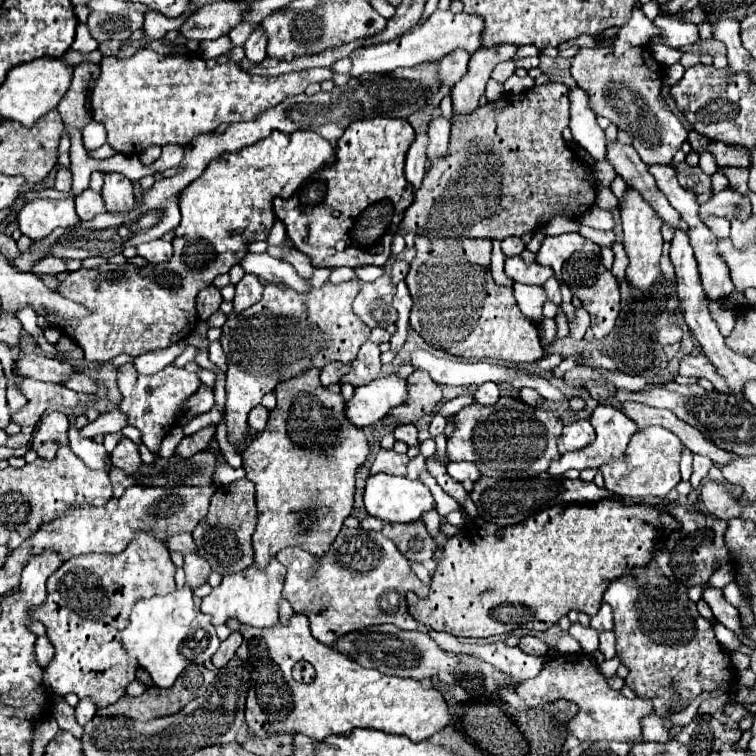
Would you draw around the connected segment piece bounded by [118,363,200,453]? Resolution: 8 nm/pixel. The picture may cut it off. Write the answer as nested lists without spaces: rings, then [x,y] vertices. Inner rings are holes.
[[[132,363],[118,367],[118,389],[124,395],[120,409],[128,415],[128,423],[140,429],[142,443],[152,451],[158,453],[162,439],[168,431],[176,425],[178,407],[200,387],[200,379],[196,373],[188,373],[186,369],[178,369],[174,365],[164,367],[154,375],[140,375]]]

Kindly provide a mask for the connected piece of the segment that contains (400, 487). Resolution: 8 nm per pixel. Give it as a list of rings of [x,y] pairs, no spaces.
[[[386,473],[370,475],[364,487],[364,507],[368,515],[378,517],[388,523],[410,523],[422,519],[422,513],[434,509],[434,497],[428,487],[420,481],[410,481],[408,477],[394,477]]]

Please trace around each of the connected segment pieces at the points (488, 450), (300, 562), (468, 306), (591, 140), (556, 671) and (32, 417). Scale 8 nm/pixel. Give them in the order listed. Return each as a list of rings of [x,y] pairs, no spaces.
[[[500,397],[494,407],[484,405],[470,405],[458,413],[458,429],[448,439],[448,455],[450,461],[472,461],[482,475],[496,477],[496,479],[528,479],[540,473],[546,473],[550,463],[560,457],[556,443],[562,433],[562,421],[554,411],[544,411],[530,407],[514,397]]]
[[[342,527],[330,553],[326,553],[318,567],[314,555],[300,547],[282,549],[276,559],[288,569],[282,591],[284,599],[292,605],[294,613],[302,613],[310,619],[312,635],[324,645],[334,645],[336,639],[346,633],[382,623],[392,623],[406,631],[430,631],[426,625],[414,621],[406,609],[406,593],[412,591],[418,597],[426,597],[428,587],[414,575],[410,561],[406,561],[396,545],[382,533],[362,527]]]
[[[416,237],[416,257],[406,285],[414,299],[410,325],[420,337],[450,355],[534,363],[544,357],[540,329],[522,315],[512,287],[500,287],[490,275],[492,241]]]
[[[580,87],[570,89],[570,131],[574,141],[584,147],[596,161],[602,161],[606,155],[604,131],[596,123],[596,113],[588,105],[588,95]]]
[[[558,655],[552,657],[542,671],[522,681],[516,687],[520,699],[526,701],[526,707],[544,707],[556,699],[574,701],[580,707],[580,713],[568,723],[568,731],[580,741],[620,741],[620,743],[640,743],[642,741],[642,719],[652,713],[650,699],[626,699],[620,691],[608,687],[606,677],[598,671],[596,663],[588,655]]]
[[[16,371],[12,375],[14,375],[14,387],[28,399],[28,403],[12,415],[12,421],[20,427],[36,425],[40,417],[50,411],[70,411],[70,413],[84,411],[90,403],[98,399],[96,395],[76,393],[66,385],[42,383],[42,381],[18,377]]]

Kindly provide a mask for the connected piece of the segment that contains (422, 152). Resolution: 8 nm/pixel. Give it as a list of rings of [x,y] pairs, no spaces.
[[[418,133],[416,141],[412,143],[408,155],[406,155],[406,179],[412,183],[414,189],[420,189],[424,173],[426,173],[426,145],[428,145],[428,135]]]

